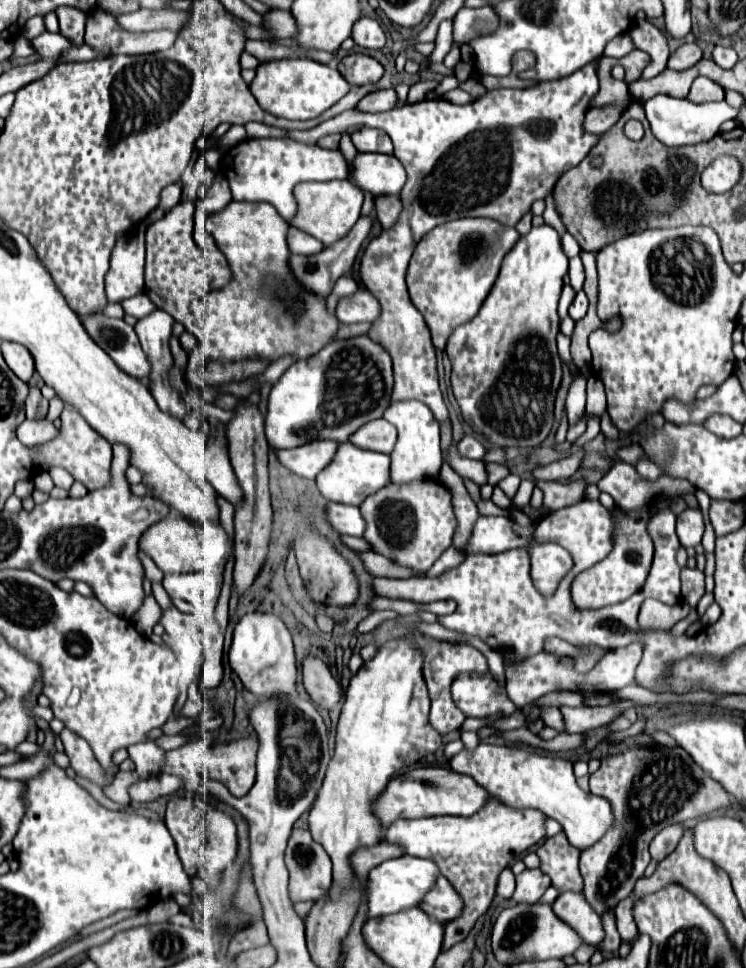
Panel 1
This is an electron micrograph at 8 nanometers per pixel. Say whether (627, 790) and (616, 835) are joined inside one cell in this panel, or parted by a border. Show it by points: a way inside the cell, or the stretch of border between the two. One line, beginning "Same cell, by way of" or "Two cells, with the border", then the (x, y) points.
Same cell, by way of (620, 811)

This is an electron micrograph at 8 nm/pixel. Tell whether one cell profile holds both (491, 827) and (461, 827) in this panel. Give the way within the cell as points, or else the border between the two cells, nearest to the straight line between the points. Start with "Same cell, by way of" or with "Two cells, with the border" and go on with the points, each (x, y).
Same cell, by way of (476, 828)

